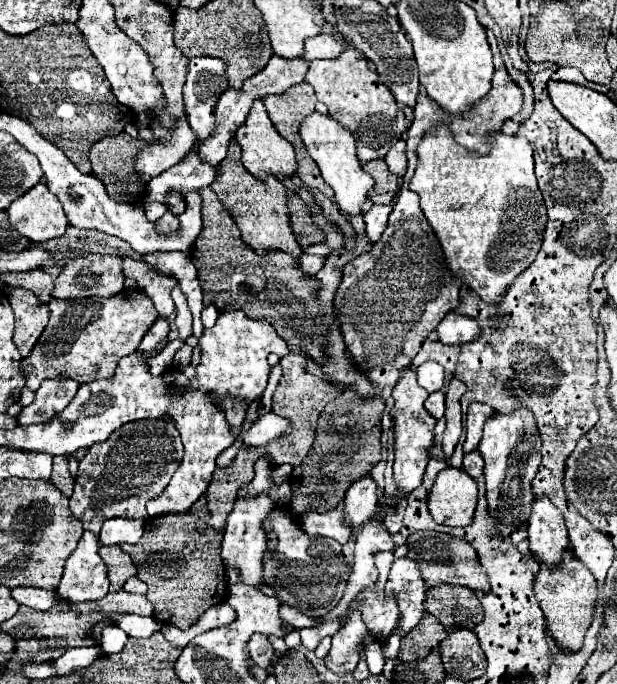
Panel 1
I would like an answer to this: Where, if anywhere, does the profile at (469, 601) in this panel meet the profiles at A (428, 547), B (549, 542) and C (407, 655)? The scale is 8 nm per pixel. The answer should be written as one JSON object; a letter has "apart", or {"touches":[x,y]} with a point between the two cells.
{"A":{"touches":[455,584]},"B":"apart","C":{"touches":[438,620]}}

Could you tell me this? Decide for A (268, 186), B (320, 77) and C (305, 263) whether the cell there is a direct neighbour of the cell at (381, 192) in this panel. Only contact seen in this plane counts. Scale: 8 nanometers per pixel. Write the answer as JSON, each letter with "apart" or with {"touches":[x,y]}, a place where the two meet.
{"A":"apart","B":{"touches":[373,159]},"C":"apart"}

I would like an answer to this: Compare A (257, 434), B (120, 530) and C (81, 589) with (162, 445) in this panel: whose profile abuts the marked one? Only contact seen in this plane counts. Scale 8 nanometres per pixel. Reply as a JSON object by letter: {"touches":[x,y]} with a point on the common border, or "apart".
{"A":"apart","B":{"touches":[118,517]},"C":{"touches":[92,532]}}

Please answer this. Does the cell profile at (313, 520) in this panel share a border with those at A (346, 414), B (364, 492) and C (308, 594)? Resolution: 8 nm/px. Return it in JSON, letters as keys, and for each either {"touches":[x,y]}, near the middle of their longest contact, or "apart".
{"A":{"touches":[318,511]},"B":{"touches":[344,521]},"C":{"touches":[317,535]}}

